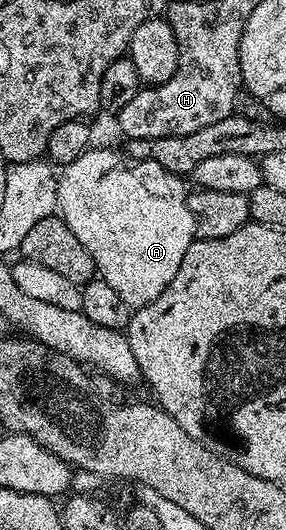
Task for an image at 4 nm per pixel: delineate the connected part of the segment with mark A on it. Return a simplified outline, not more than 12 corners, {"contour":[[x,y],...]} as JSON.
{"contour":[[87,149],[57,212],[131,310],[196,240],[160,163]]}

